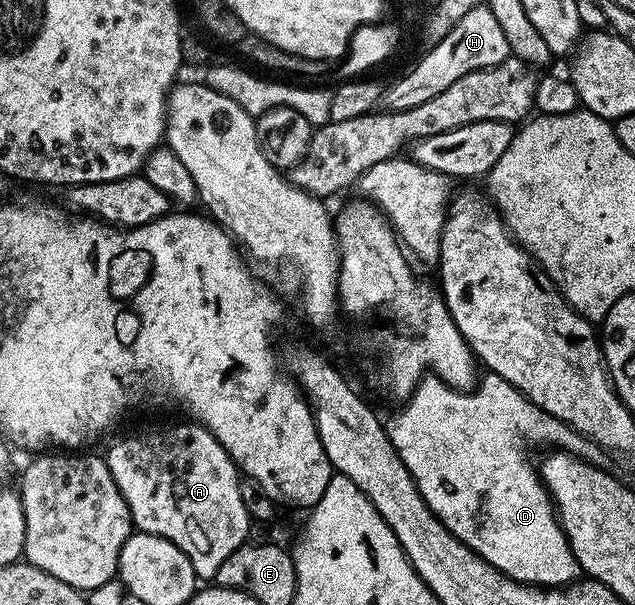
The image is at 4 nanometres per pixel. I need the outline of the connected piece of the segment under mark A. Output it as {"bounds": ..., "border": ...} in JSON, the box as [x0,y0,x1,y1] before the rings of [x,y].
{"bounds":[104,419,252,579],"border":[[[193,419],[185,420],[180,422],[179,425],[166,425],[163,429],[146,429],[143,433],[130,433],[127,437],[122,437],[119,441],[114,441],[107,447],[106,453],[104,452],[104,460],[116,487],[120,491],[120,495],[124,499],[124,503],[128,503],[133,528],[139,533],[151,533],[168,539],[176,547],[180,547],[180,551],[184,551],[184,555],[188,555],[188,559],[194,568],[195,578],[206,577],[206,579],[212,579],[216,575],[216,571],[220,571],[224,559],[228,559],[228,555],[232,555],[232,551],[236,551],[241,545],[247,544],[249,537],[246,536],[250,533],[252,518],[245,509],[240,495],[240,470],[228,455],[228,451],[224,451],[224,447],[220,447],[220,443],[214,438],[212,431],[208,431],[201,423]]]}

